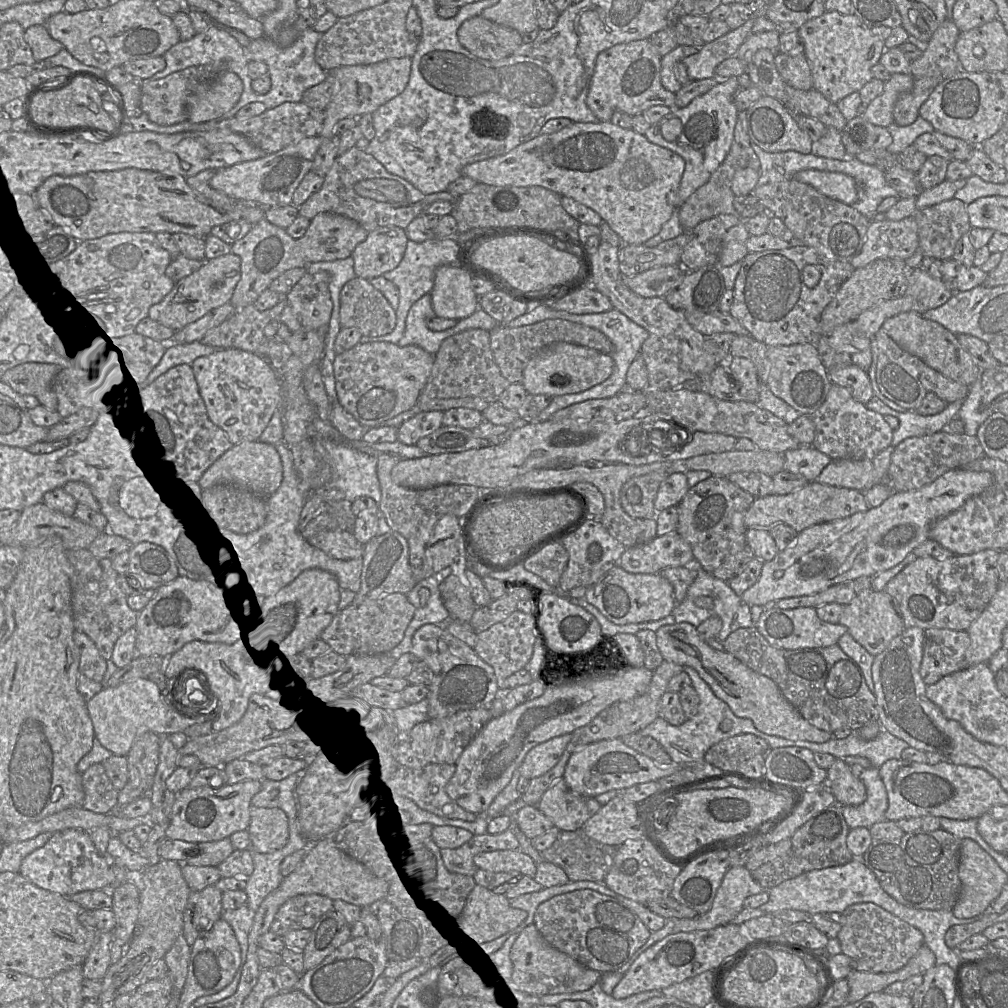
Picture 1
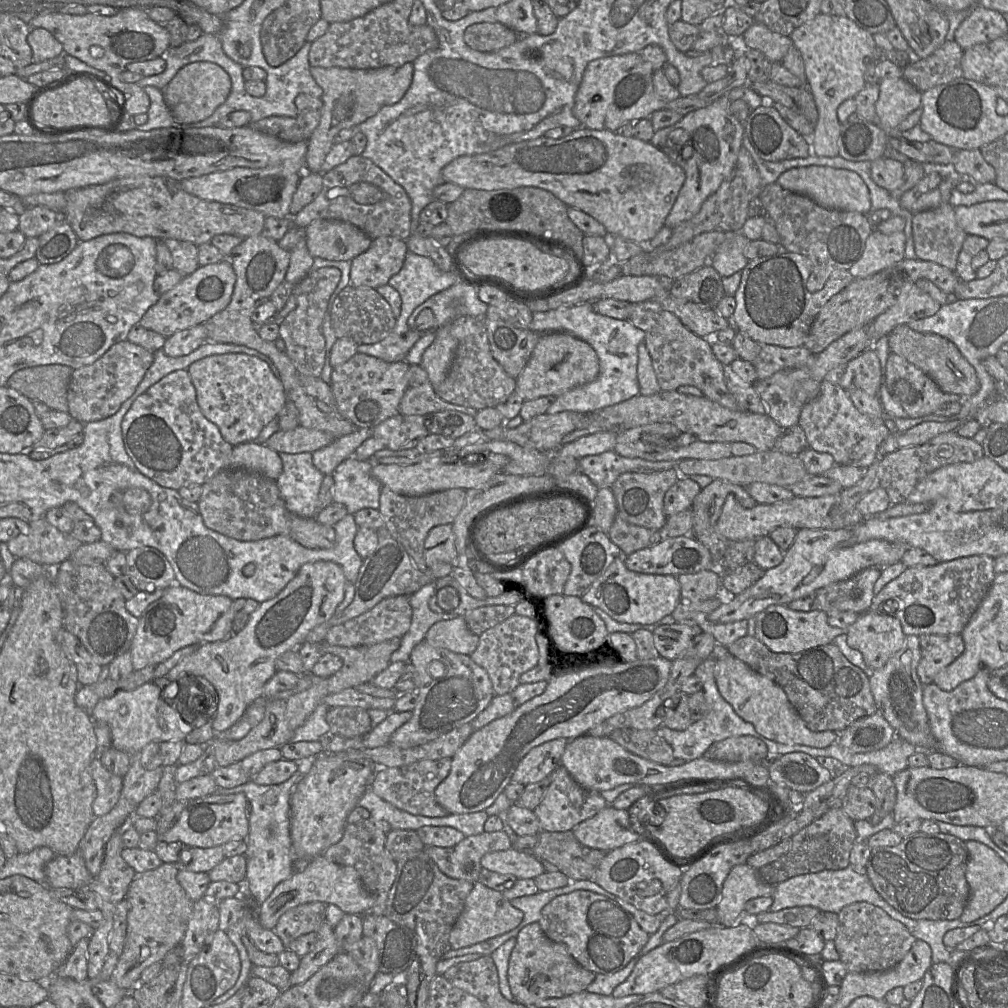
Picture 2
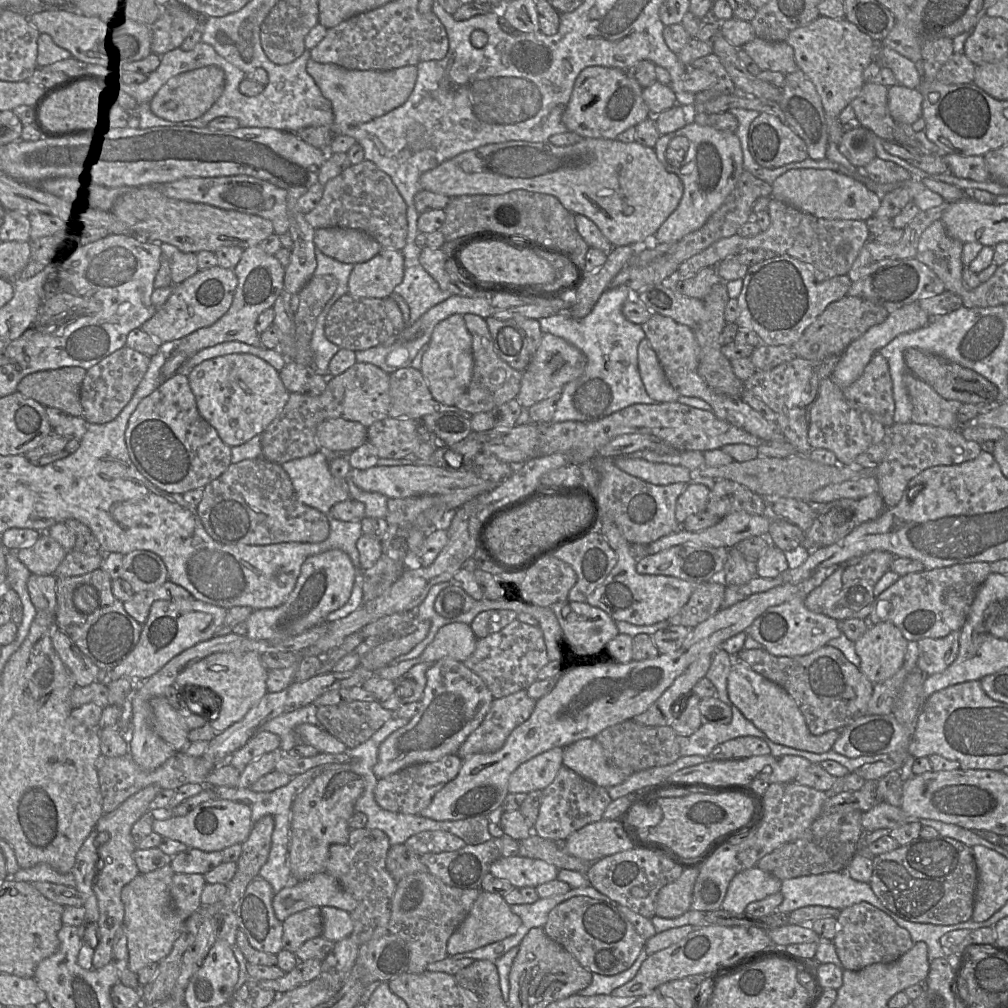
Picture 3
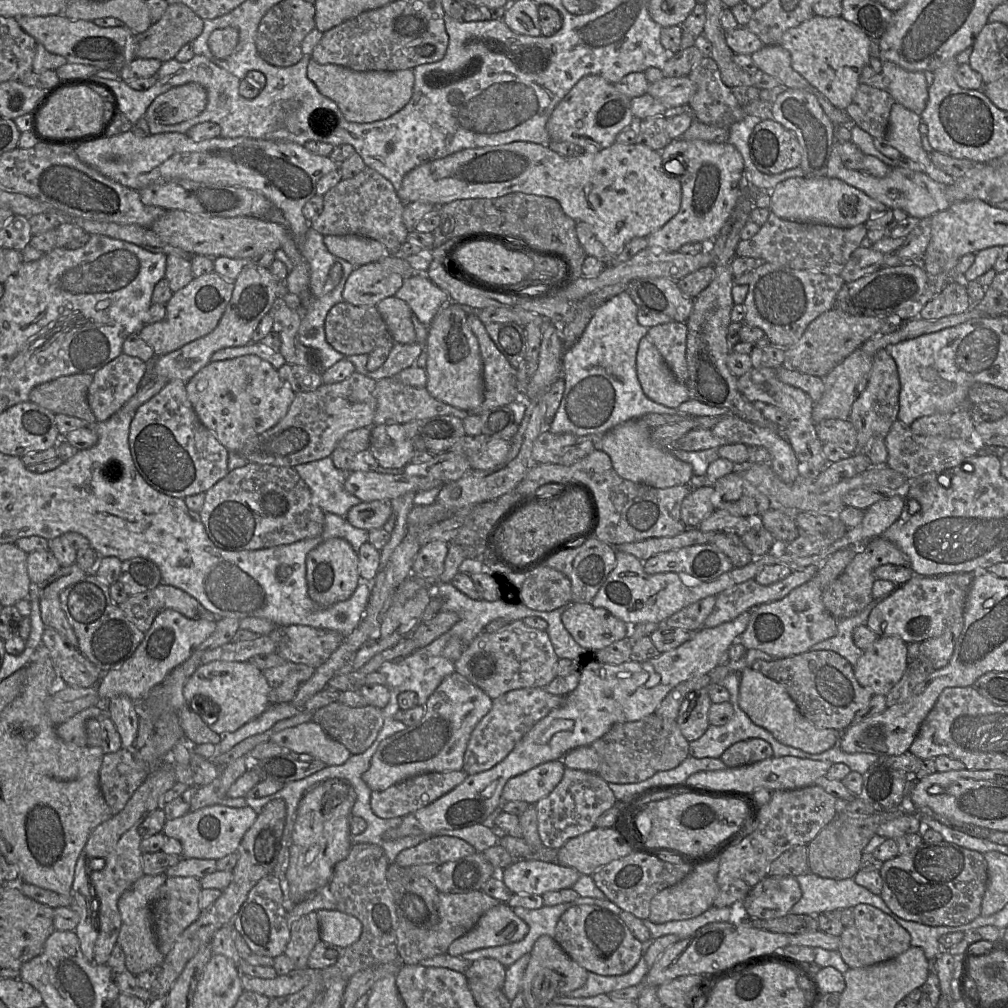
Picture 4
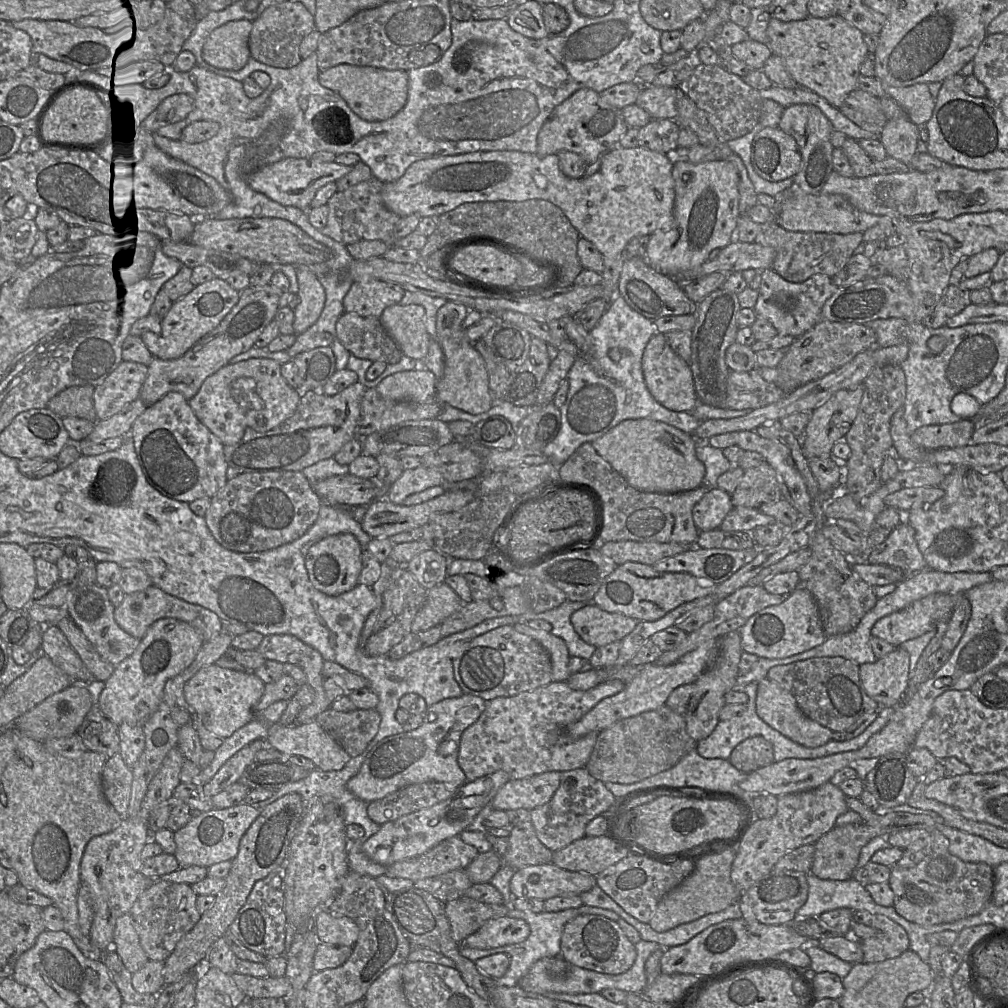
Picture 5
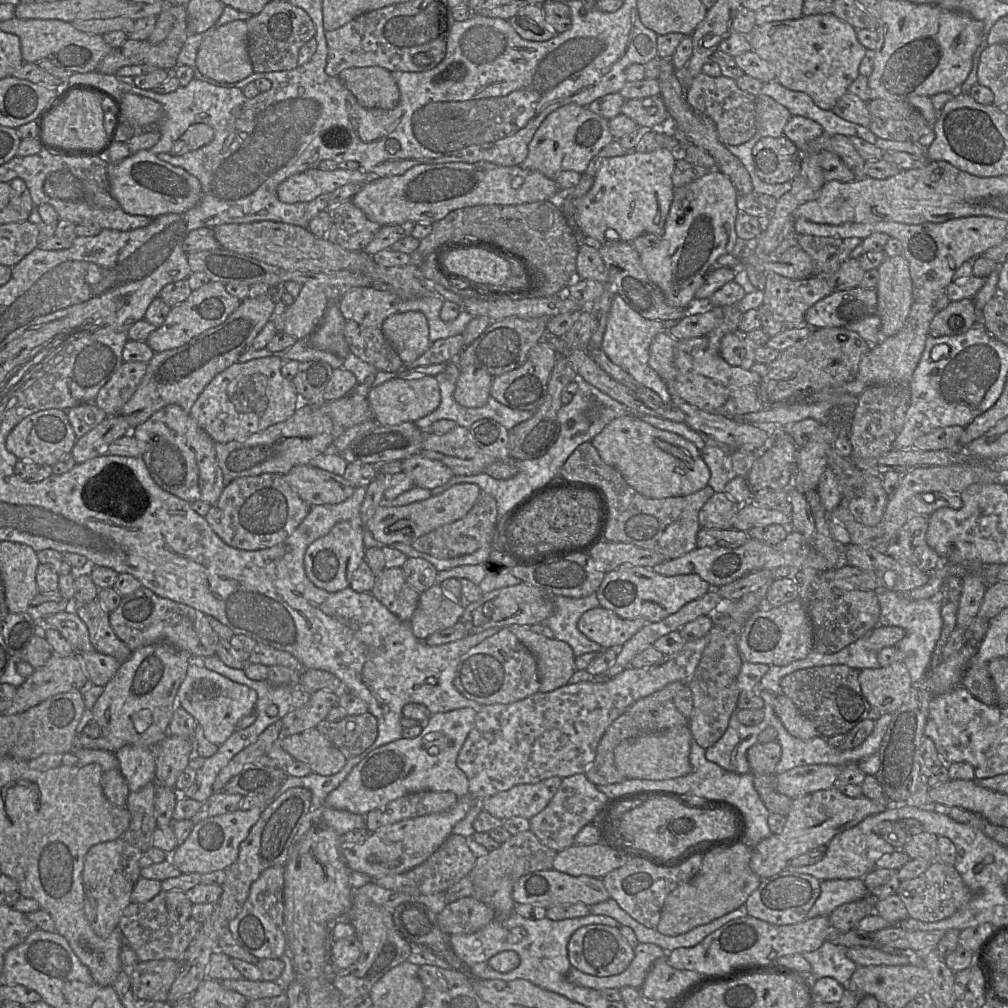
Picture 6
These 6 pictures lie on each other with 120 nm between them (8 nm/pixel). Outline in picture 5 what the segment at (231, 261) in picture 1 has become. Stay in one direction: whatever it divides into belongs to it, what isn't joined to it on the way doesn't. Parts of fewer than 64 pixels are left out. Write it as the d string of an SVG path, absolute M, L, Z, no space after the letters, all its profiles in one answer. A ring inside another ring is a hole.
M214 277L194 286L190 293L173 302L161 319L159 332L149 330L139 337L153 357L163 360L176 359L216 328L238 300L239 291L233 289L225 280Z

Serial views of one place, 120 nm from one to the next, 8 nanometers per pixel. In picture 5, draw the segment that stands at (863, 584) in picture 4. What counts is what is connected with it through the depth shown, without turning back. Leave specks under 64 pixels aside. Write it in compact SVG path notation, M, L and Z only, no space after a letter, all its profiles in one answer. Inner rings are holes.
M905 520L894 527L881 544L870 550L867 562L886 564L904 573L916 573L928 568L918 549L915 530Z

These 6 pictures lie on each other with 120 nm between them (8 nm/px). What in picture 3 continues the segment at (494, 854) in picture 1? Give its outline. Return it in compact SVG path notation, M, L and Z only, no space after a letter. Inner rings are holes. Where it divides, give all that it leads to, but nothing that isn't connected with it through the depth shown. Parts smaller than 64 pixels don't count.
M519 855L510 857L500 857L495 860L490 868L489 872L502 880L506 880L512 884L513 887L533 887L547 883L557 879L559 869L552 864L540 859L532 859L527 857L522 857Z

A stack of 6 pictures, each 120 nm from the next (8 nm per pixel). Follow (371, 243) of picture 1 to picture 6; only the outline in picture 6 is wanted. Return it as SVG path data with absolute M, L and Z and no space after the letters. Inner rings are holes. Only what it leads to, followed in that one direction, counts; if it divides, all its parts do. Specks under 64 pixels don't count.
M355 287L347 291L339 300L338 305L346 321L352 320L369 328L381 328L383 322L392 314L398 312L398 306L403 300L395 292L378 290L372 287Z

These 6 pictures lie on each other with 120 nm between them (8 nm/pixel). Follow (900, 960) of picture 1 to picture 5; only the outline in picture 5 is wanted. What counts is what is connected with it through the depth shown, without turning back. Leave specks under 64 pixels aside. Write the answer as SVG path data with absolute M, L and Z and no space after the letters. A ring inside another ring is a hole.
M866 910L853 911L853 922L873 927L877 930L874 937L860 940L863 951L863 963L882 962L900 956L909 949L907 932L896 922L881 914L872 914Z

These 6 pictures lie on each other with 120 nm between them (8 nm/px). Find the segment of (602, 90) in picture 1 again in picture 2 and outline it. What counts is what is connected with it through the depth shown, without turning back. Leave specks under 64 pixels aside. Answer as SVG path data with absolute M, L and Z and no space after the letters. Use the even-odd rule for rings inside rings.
M638 52L602 57L588 63L583 73L583 77L573 106L573 115L580 121L581 127L590 130L616 130L627 122L635 122L643 118L650 118L651 114L660 109L669 109L680 115L704 108L713 101L707 101L698 95L687 97L680 96L675 100L665 100L656 95L653 87L653 73L651 64L645 62Z

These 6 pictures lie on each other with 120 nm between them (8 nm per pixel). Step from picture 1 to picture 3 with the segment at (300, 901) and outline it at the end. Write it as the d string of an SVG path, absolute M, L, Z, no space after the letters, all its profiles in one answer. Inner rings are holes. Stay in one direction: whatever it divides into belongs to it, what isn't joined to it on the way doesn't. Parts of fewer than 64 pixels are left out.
M311 907L292 914L283 921L283 949L295 954L304 942L321 936L322 932L321 908Z

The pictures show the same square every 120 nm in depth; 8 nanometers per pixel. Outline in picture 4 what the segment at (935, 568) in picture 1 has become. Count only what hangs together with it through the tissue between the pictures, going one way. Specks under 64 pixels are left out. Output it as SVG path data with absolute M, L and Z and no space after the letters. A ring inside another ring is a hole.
M976 568L969 572L954 572L938 576L914 574L875 604L866 625L878 636L898 636L906 644L920 643L928 638L937 637L954 620L963 615L972 581L976 576L987 571L987 568Z

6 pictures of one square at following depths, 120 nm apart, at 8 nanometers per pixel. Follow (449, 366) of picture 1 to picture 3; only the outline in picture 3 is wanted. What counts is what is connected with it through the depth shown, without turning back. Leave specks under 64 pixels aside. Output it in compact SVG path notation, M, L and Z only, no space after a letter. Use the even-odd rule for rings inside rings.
M464 314L463 319L472 337L473 373L466 391L458 397L455 406L472 415L489 412L494 407L516 399L522 372L513 369L495 352L485 319L476 314Z

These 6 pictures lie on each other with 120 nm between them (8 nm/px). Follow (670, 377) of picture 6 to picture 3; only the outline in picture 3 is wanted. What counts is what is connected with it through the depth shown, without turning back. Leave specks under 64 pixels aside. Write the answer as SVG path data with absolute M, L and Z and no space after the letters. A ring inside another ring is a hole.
M646 338L638 345L637 361L642 383L650 398L657 403L678 400L680 395L667 381L657 356Z

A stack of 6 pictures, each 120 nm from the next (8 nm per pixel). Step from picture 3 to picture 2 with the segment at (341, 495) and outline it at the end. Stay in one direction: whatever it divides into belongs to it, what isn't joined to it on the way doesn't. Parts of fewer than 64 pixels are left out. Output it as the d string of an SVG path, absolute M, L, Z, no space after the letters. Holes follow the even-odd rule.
M278 453L282 472L276 480L286 508L301 517L315 517L324 474L313 464L312 453Z

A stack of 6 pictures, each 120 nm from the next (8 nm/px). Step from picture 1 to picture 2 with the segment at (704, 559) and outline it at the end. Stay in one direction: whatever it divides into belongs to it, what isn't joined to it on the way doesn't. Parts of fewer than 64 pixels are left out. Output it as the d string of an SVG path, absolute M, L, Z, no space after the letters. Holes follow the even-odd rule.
M715 479L700 491L691 506L692 535L710 551L714 567L721 564L730 544L717 533L717 522L728 496L734 496L746 509L757 504L746 487Z

